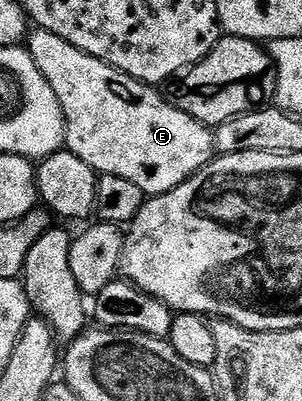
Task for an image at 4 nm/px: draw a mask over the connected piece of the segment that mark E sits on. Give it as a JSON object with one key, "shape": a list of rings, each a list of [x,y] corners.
{"shape":[[[33,29],[27,35],[26,49],[62,104],[66,148],[78,156],[78,160],[86,160],[97,175],[122,176],[122,180],[138,184],[145,196],[155,196],[178,188],[178,184],[193,178],[212,161],[216,154],[213,131],[203,122],[171,106],[159,89],[126,76],[118,68],[74,48],[74,44],[62,40],[62,36],[54,36],[49,30]]]}

